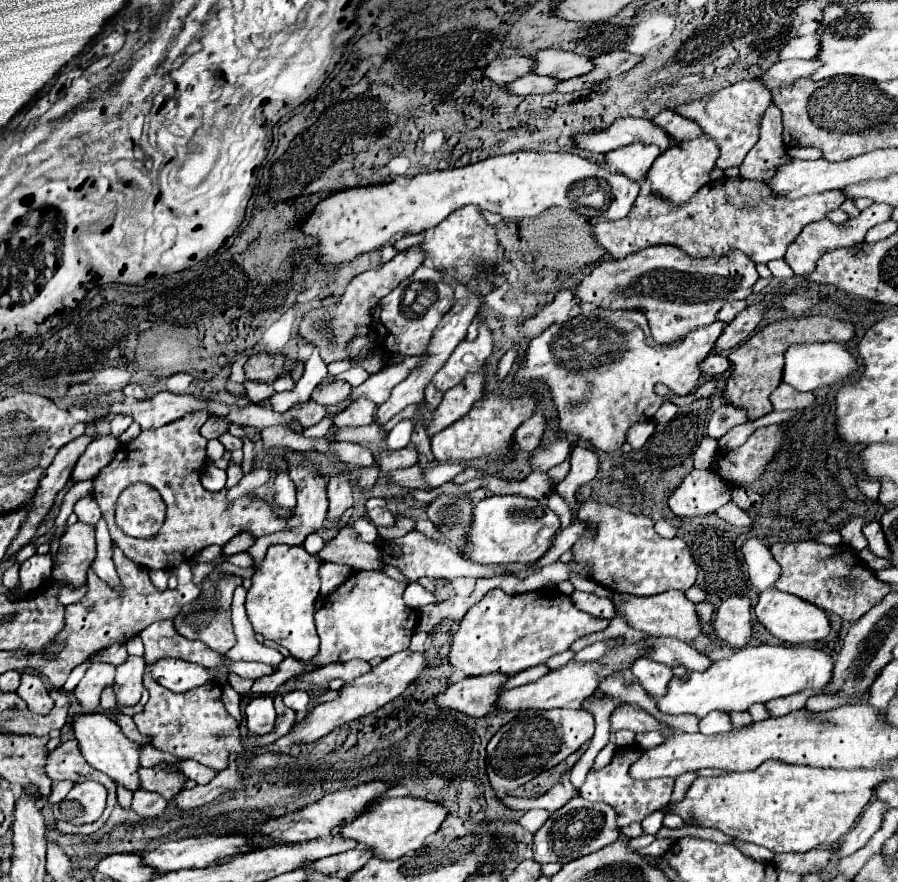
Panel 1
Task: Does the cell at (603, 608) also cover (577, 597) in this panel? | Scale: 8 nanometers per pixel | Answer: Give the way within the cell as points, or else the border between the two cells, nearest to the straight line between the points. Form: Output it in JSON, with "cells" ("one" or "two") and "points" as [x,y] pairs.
{"cells":"one","points":[[597,606]]}

